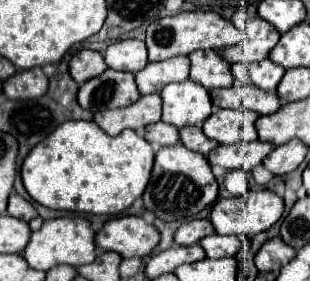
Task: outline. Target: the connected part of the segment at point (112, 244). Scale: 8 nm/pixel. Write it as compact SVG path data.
M140 216L112 218L96 234L96 246L100 250L118 252L122 258L150 256L158 242L160 232Z

